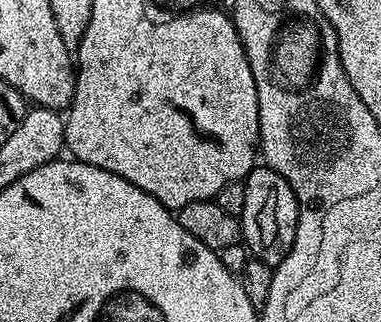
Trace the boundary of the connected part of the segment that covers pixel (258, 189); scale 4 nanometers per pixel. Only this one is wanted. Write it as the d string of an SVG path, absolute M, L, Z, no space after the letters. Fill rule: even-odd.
M264 165L254 166L245 176L247 202L243 204L241 214L241 238L252 258L263 261L269 267L278 267L291 253L297 228L297 198L291 185L279 173Z

